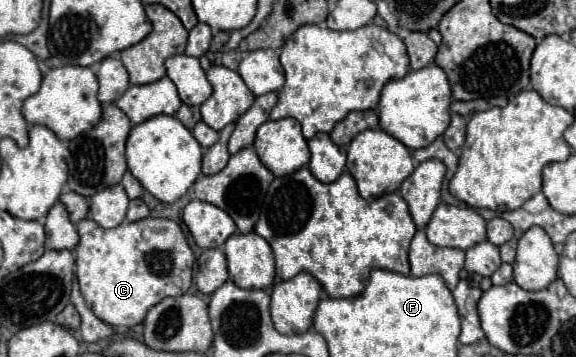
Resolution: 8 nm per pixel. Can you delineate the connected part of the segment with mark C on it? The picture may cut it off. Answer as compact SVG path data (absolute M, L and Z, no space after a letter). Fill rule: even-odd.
M147 217L147 219L135 221L135 223L121 223L121 225L113 227L113 229L103 229L103 227L99 227L95 221L83 219L81 223L77 223L77 231L79 231L81 241L79 241L79 245L75 247L75 257L77 257L77 279L79 279L79 285L81 285L81 293L83 293L83 297L85 297L87 307L89 307L101 321L105 321L105 323L109 323L109 325L113 325L113 327L119 327L119 325L121 325L121 327L135 327L135 325L143 323L149 307L157 305L157 303L159 303L161 299L165 299L165 297L183 295L183 293L187 293L187 289L191 287L191 275L193 275L195 255L193 255L189 243L187 243L187 239L185 239L181 227L179 227L175 221L171 221L171 219L153 219L153 217Z

